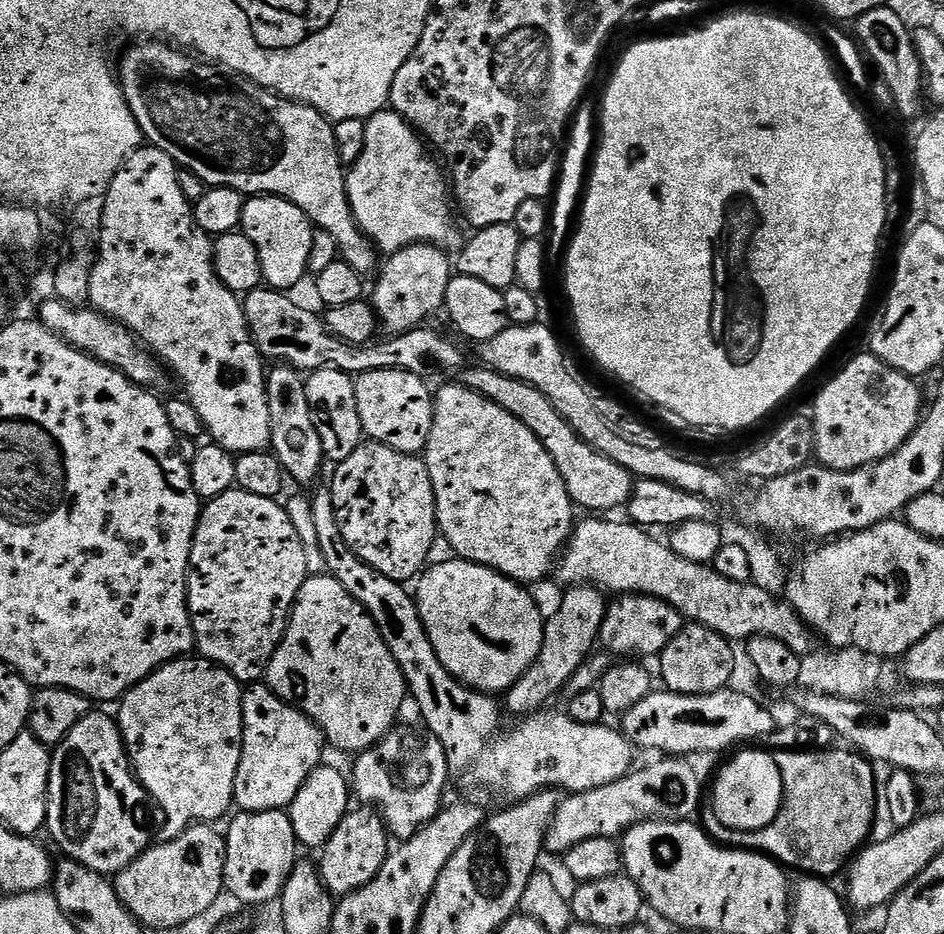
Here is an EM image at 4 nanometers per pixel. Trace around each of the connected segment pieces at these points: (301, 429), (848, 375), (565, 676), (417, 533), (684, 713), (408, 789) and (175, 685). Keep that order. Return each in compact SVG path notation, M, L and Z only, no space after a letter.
M276 366L267 373L266 394L270 406L272 427L271 451L284 467L287 479L296 484L315 485L320 476L320 467L326 464L322 450L322 438L314 430L314 418L310 418L310 402L306 402L306 380L295 368Z
M871 354L856 356L820 393L816 396L816 405L810 411L814 442L815 459L823 467L833 468L839 472L849 472L867 464L877 464L882 458L894 454L910 438L910 434L920 425L922 404L920 408L920 388L913 377L894 370L886 362Z
M582 584L572 586L560 600L560 605L553 610L544 622L544 641L538 658L518 678L514 687L508 689L503 697L502 704L505 709L513 712L513 717L523 718L541 711L547 700L555 698L559 692L563 693L568 687L570 678L582 662L593 655L600 639L600 627L604 621L604 610L606 607L606 596L601 589Z
M361 442L358 450L354 450L350 458L339 461L335 468L330 491L334 498L334 514L338 514L338 527L348 549L358 554L362 562L374 566L378 574L386 574L386 578L401 582L415 581L425 571L429 563L428 555L436 540L438 544L434 486L423 459L410 452L396 452L385 444Z
M654 690L642 698L634 710L624 713L622 731L633 749L649 748L656 752L652 754L663 754L668 758L692 758L695 752L720 752L743 740L759 741L778 728L775 718L754 697L732 691L687 696Z
M403 726L393 728L372 748L359 753L355 757L356 765L353 766L352 772L350 771L350 784L354 789L355 799L357 796L361 805L371 806L379 812L389 837L396 842L414 838L414 834L418 834L421 828L426 827L438 815L445 803L444 787L447 786L448 780L450 781L448 755L442 742L438 742L438 738L434 738L427 730L419 731L415 732L414 729Z
M189 654L181 656L179 660L172 660L169 664L162 665L158 670L154 670L142 682L134 685L129 692L125 692L119 701L120 716L118 715L118 723L132 770L136 773L136 778L139 780L140 785L148 791L155 807L159 811L161 808L164 811L165 818L168 819L164 824L164 834L162 834L164 840L173 840L175 836L181 836L193 824L216 822L219 816L226 815L225 817L227 817L229 815L228 807L231 809L234 804L232 798L234 794L234 778L238 778L238 762L242 758L242 742L244 741L243 697L244 693L240 681L234 679L226 669L210 663L199 655Z

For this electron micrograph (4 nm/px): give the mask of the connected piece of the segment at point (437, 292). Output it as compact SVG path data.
M411 244L401 252L393 252L379 265L376 285L370 288L370 303L376 310L378 324L388 336L397 336L421 327L427 316L444 308L446 290L454 275L449 253L434 244Z

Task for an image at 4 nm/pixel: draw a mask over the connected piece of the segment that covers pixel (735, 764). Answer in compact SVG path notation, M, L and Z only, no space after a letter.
M771 751L744 752L736 756L720 772L716 780L716 789L712 792L712 808L716 811L715 819L726 828L736 832L757 832L778 814L784 801L782 774L776 765L776 757Z

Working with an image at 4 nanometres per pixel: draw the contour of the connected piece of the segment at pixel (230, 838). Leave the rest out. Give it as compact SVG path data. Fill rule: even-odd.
M287 811L240 812L234 816L226 831L225 889L244 906L265 906L279 901L286 878L290 878L290 870L298 863L298 841Z

